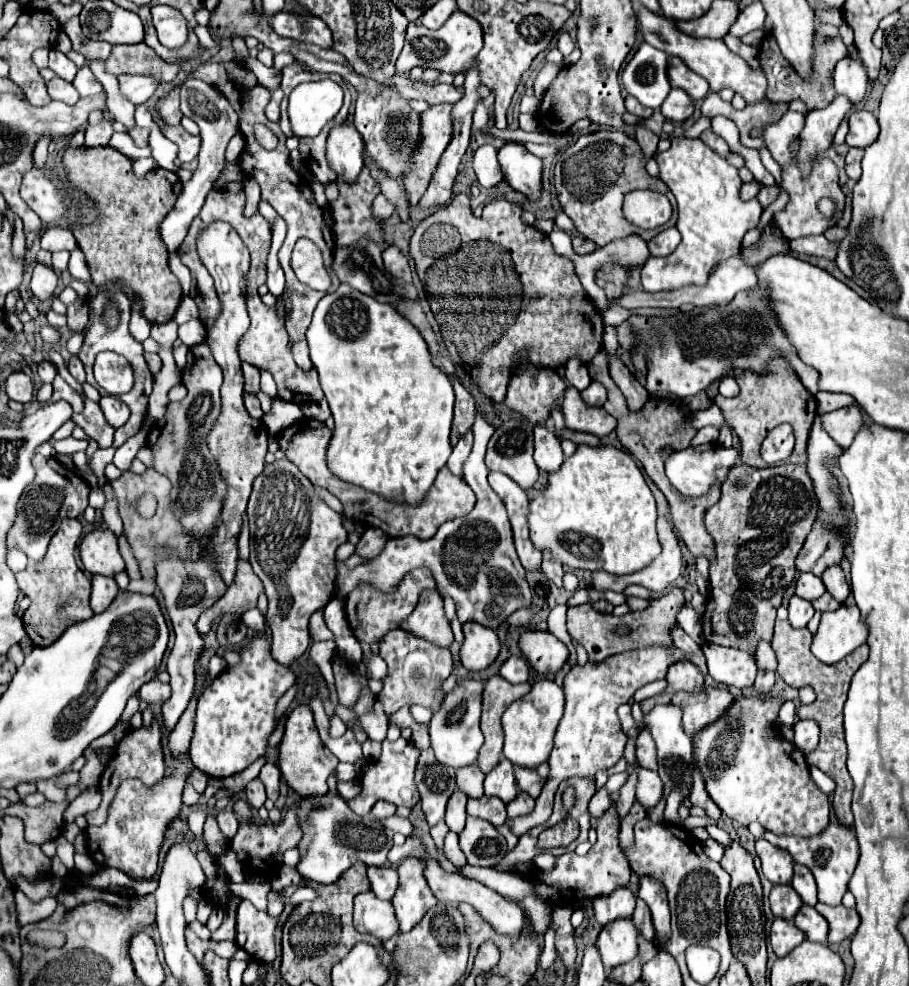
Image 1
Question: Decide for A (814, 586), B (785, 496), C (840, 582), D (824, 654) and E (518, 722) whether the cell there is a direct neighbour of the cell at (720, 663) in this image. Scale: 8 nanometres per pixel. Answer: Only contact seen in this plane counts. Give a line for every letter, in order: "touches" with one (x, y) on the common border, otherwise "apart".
A: apart
B: touches (732, 647)
C: apart
D: apart
E: apart

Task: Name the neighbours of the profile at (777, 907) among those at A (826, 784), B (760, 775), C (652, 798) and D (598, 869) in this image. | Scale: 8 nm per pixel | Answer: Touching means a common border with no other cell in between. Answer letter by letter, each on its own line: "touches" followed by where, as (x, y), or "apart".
A: apart
B: apart
C: apart
D: apart

